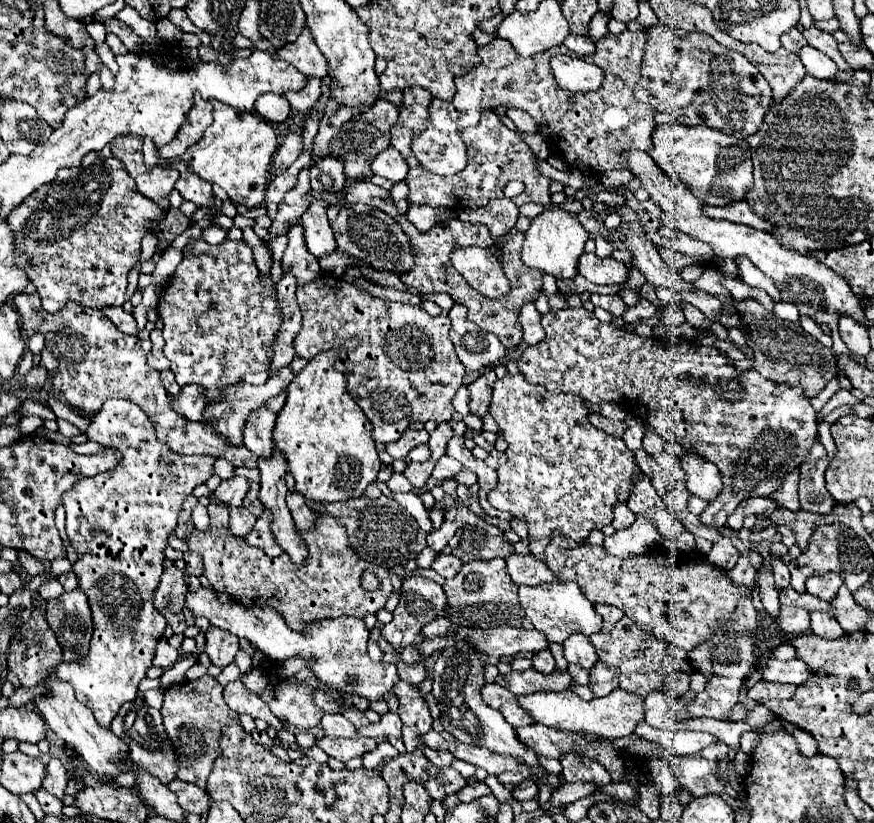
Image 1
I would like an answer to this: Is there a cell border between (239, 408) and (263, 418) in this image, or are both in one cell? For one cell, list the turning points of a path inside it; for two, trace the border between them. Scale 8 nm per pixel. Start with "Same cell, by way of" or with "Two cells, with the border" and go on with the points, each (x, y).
Two cells, with the border (244, 446), (243, 430), (246, 421), (250, 416), (250, 413), (254, 409), (264, 407)

